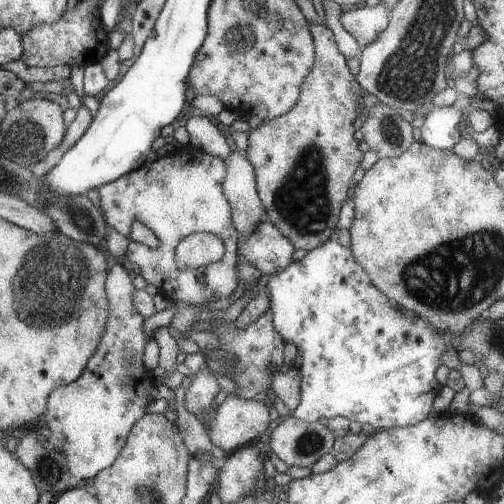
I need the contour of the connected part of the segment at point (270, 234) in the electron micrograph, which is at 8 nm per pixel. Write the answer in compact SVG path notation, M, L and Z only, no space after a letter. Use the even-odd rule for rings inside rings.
M267 219L260 222L248 237L244 239L238 238L236 246L238 248L236 252L237 257L243 257L246 261L249 261L250 265L257 267L264 277L281 272L292 261L291 254L295 250L291 242Z

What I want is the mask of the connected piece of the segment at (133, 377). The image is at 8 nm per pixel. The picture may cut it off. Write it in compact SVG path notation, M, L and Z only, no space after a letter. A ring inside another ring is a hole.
M119 263L106 272L108 313L98 347L73 382L49 393L46 411L41 416L41 422L51 431L54 446L64 454L73 484L81 484L113 464L129 429L144 415L151 400L149 388L154 385L153 376L141 360L146 343L142 332L144 318L133 306L132 277Z

